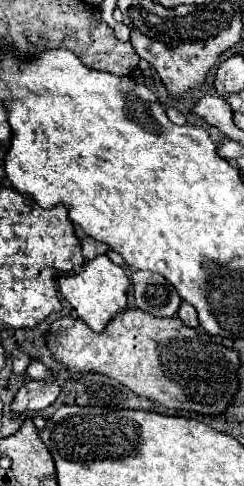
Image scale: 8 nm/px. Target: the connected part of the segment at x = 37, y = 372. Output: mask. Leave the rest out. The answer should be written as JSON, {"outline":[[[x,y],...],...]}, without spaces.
{"outline":[[[32,360],[30,362],[30,366],[26,368],[26,378],[36,378],[36,380],[40,380],[40,378],[48,378],[52,372],[40,362],[40,360]]]}

